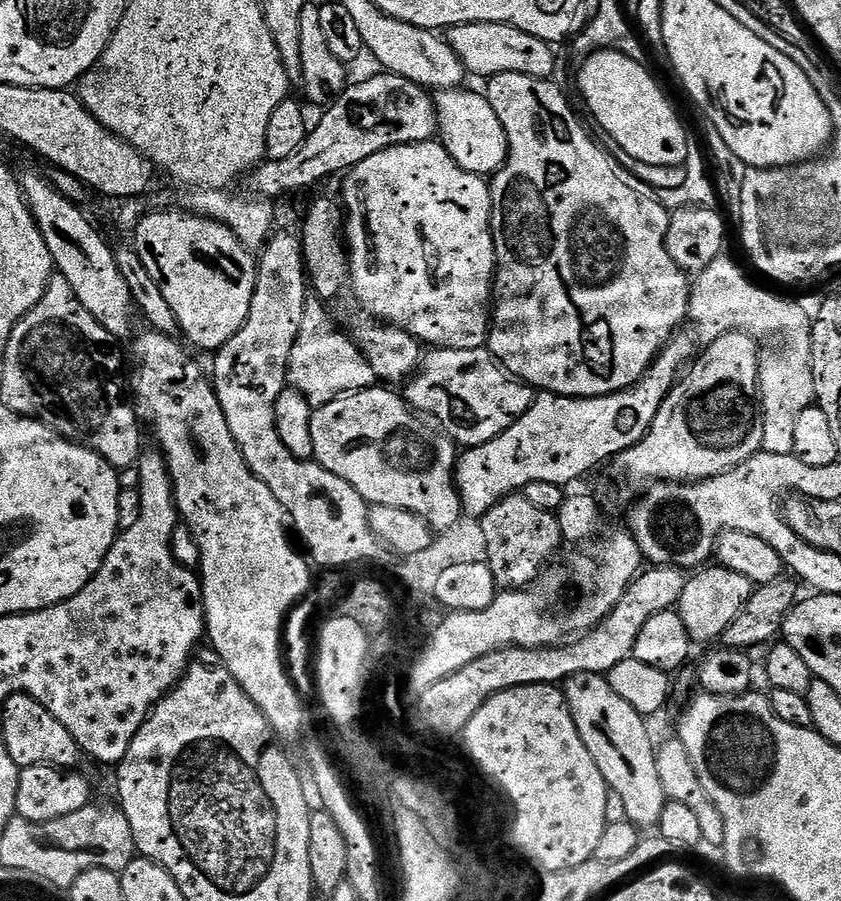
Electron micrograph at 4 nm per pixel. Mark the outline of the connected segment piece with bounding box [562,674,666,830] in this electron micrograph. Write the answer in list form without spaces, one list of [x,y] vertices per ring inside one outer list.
[[[578,674],[571,676],[562,688],[568,709],[572,711],[574,726],[578,726],[578,734],[582,742],[586,742],[586,750],[590,750],[590,758],[598,762],[598,770],[602,770],[602,778],[606,778],[611,792],[618,794],[622,802],[626,802],[628,819],[641,830],[655,829],[662,818],[662,810],[666,797],[662,790],[662,778],[658,778],[656,765],[656,748],[652,744],[652,736],[648,733],[645,717],[629,706],[625,700],[610,686],[607,675]]]

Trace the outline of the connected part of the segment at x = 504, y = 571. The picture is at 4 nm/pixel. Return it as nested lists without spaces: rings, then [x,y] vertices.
[[[523,494],[506,496],[478,521],[489,543],[487,565],[490,574],[494,574],[497,589],[515,590],[529,587],[546,567],[544,556],[551,557],[561,551],[559,515],[555,512],[538,510],[538,506],[526,502]]]

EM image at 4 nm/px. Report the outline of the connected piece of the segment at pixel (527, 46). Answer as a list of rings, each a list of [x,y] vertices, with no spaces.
[[[482,22],[481,24],[463,24],[447,29],[446,39],[454,54],[464,64],[465,73],[483,78],[498,74],[526,74],[539,80],[549,79],[555,73],[558,57],[552,53],[553,45],[542,38],[534,38],[509,24]]]

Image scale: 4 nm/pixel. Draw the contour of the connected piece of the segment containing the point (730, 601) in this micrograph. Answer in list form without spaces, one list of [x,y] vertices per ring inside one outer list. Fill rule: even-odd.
[[[704,566],[695,574],[689,575],[684,581],[678,611],[692,641],[697,645],[708,644],[711,640],[719,641],[730,622],[738,618],[742,606],[746,606],[753,591],[754,585],[750,578],[746,578],[746,574],[734,574],[734,570],[719,566]]]

